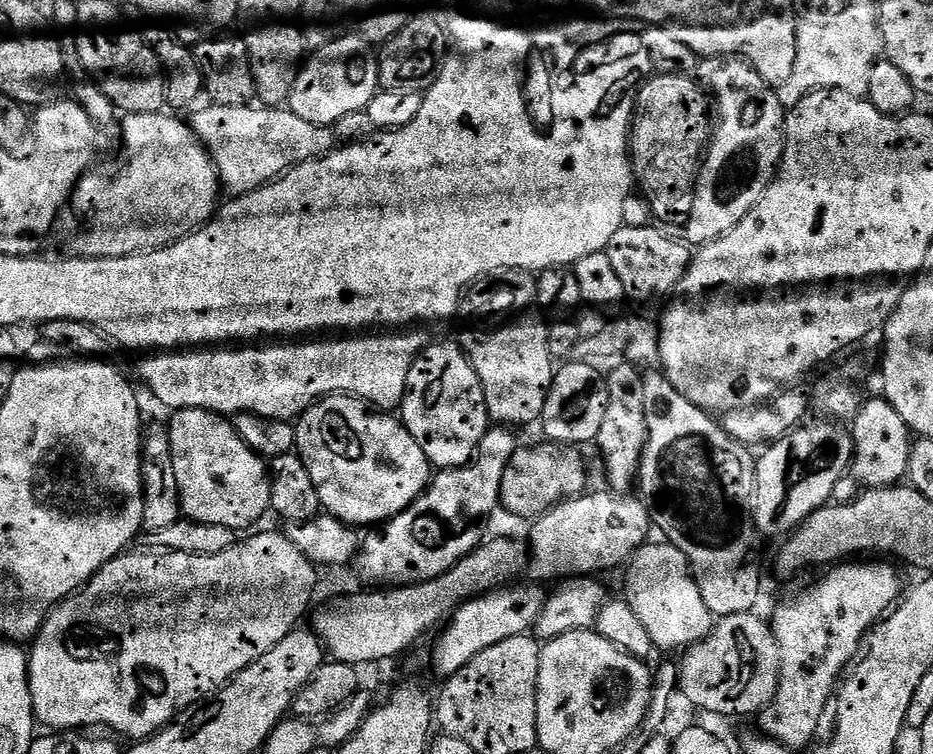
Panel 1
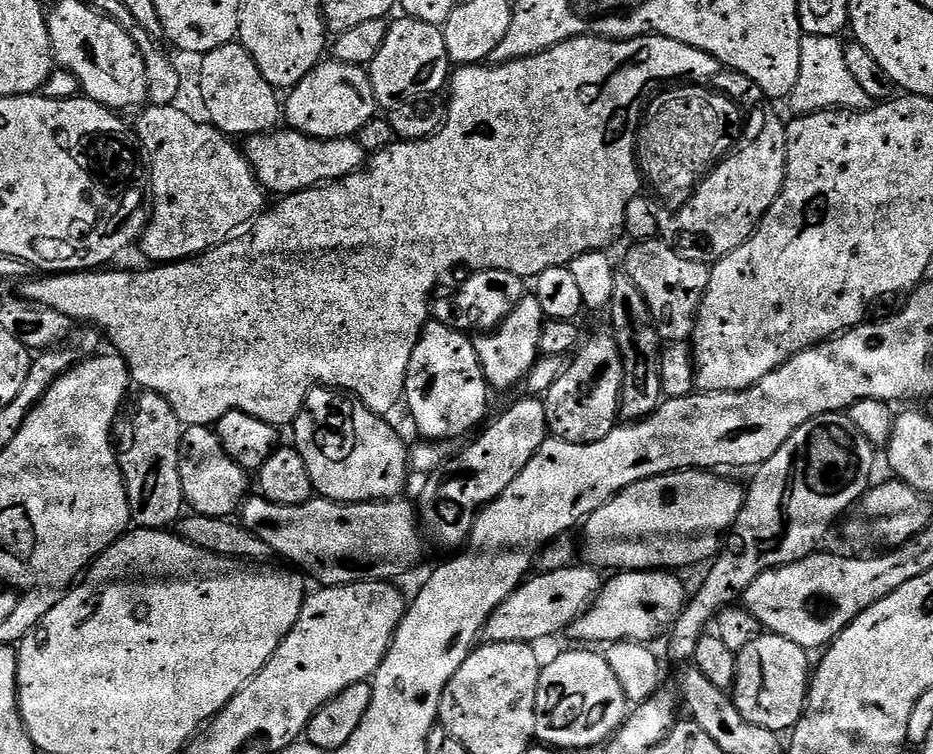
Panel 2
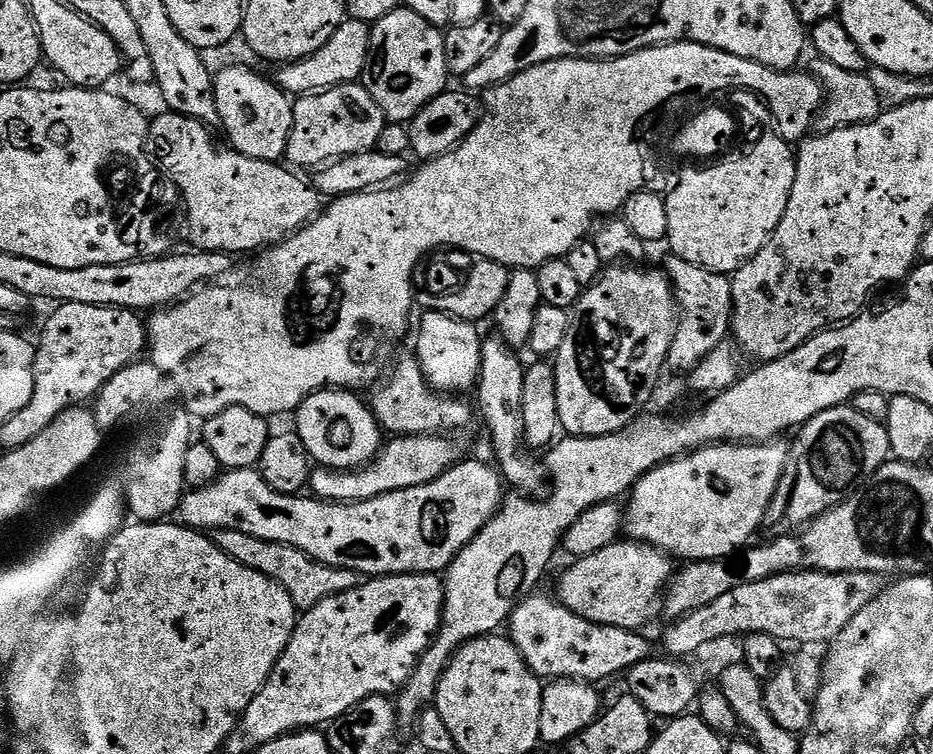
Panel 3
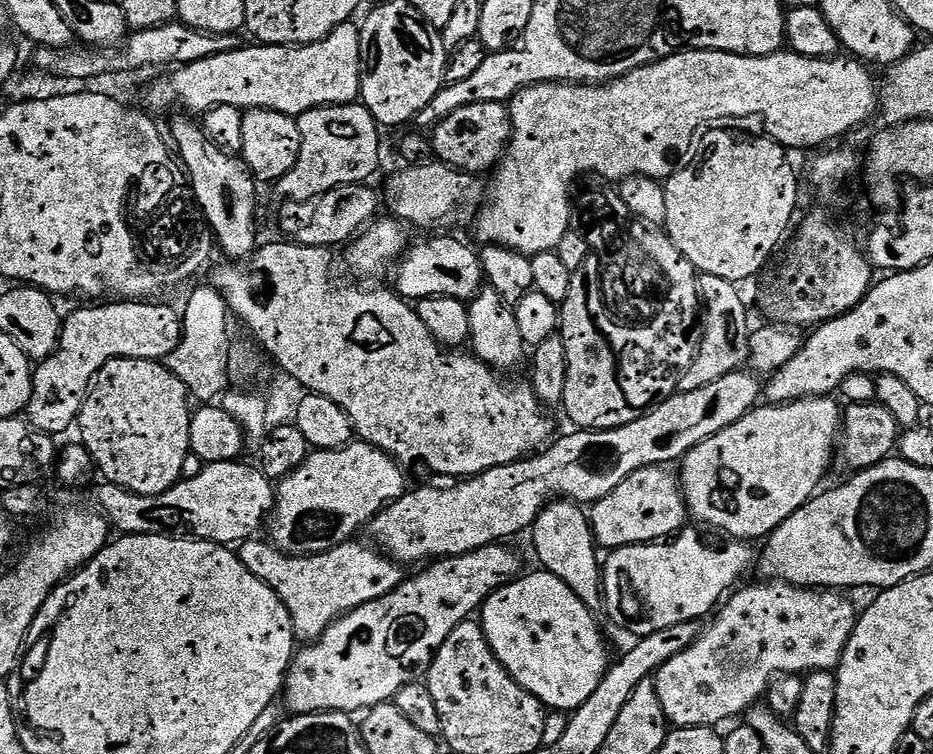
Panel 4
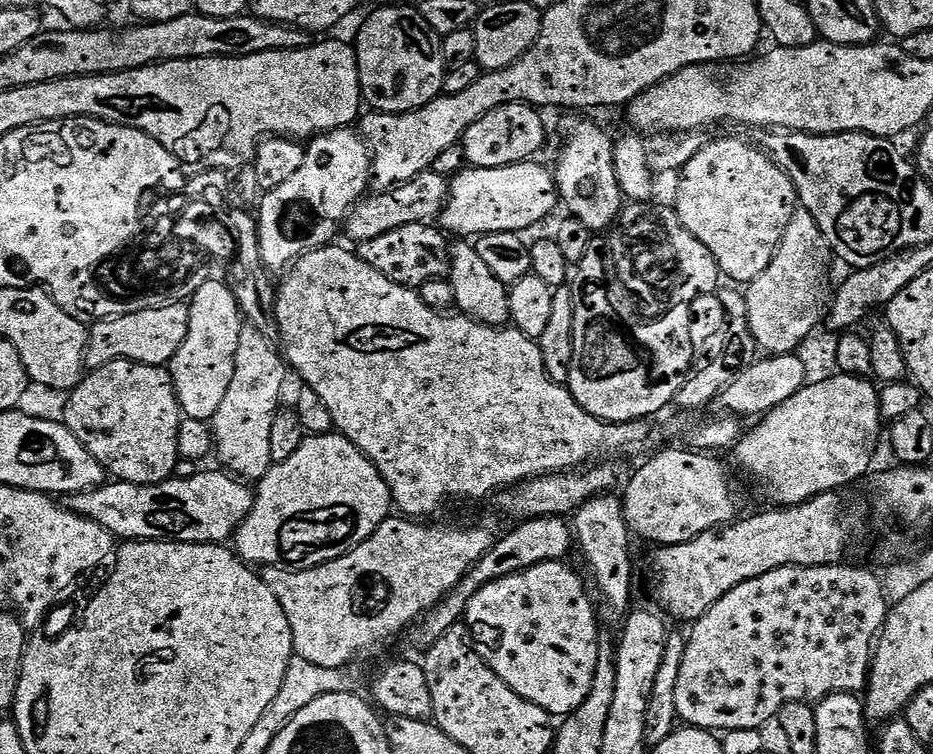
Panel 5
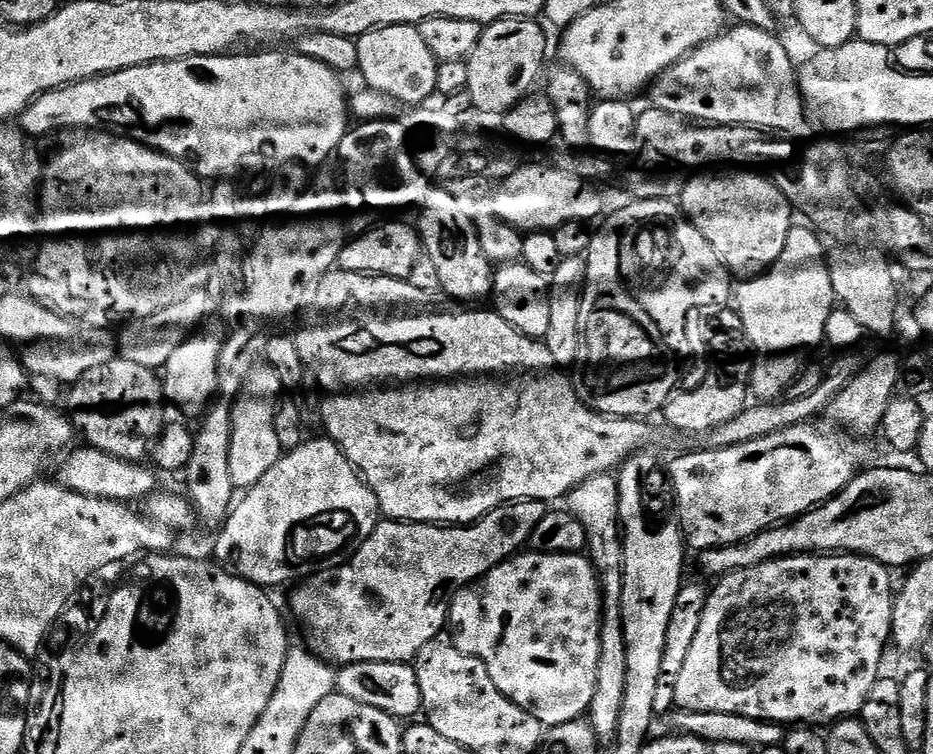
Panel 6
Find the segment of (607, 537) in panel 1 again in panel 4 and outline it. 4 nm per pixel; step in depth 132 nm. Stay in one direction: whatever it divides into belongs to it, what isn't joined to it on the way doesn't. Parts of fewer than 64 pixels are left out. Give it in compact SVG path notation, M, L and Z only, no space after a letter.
M810 396L793 400L790 404L765 403L754 407L738 422L726 427L726 430L718 430L718 434L706 438L684 455L678 479L689 517L700 524L721 528L725 537L734 540L763 541L779 524L786 522L794 510L817 495L828 467L833 467L841 423L841 405L836 405L828 396Z

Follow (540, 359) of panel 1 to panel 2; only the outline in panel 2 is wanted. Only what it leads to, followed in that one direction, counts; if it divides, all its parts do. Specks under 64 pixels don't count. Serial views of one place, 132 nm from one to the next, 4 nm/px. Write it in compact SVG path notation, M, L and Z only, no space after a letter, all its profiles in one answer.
M528 294L525 295L522 302L518 302L514 311L500 323L499 328L479 337L476 349L480 355L482 370L484 377L488 380L489 389L515 389L516 384L522 382L522 378L526 378L526 374L530 374L534 362L542 355L540 331L545 319L542 306L538 306L535 295Z

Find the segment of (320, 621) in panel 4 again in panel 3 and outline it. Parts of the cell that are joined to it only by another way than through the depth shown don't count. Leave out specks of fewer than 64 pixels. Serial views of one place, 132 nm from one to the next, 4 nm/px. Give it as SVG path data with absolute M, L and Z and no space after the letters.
M225 528L211 529L210 538L230 558L242 562L242 566L250 566L250 570L258 570L258 574L266 574L288 589L294 606L301 613L309 612L314 606L318 606L318 602L334 594L342 594L346 590L355 588L358 583L356 573L319 564L302 550L286 546L282 542L266 542L262 538L254 538L254 534L242 534L242 530Z

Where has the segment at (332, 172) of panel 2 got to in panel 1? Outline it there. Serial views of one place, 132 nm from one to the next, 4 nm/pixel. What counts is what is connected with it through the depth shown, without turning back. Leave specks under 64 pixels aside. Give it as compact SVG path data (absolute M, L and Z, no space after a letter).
M213 103L190 120L196 137L208 148L225 193L244 196L280 179L295 164L322 158L337 147L331 127L298 118L280 106L226 106Z

